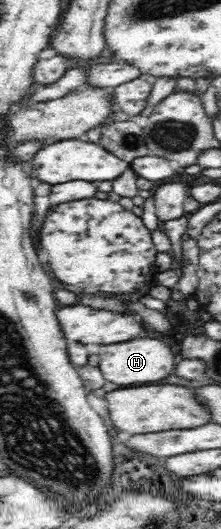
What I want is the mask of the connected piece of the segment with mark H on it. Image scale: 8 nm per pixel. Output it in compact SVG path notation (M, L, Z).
M134 339L118 345L104 345L98 347L99 368L102 370L106 382L118 385L136 385L136 383L154 383L164 379L174 371L174 353L168 345L158 339Z

